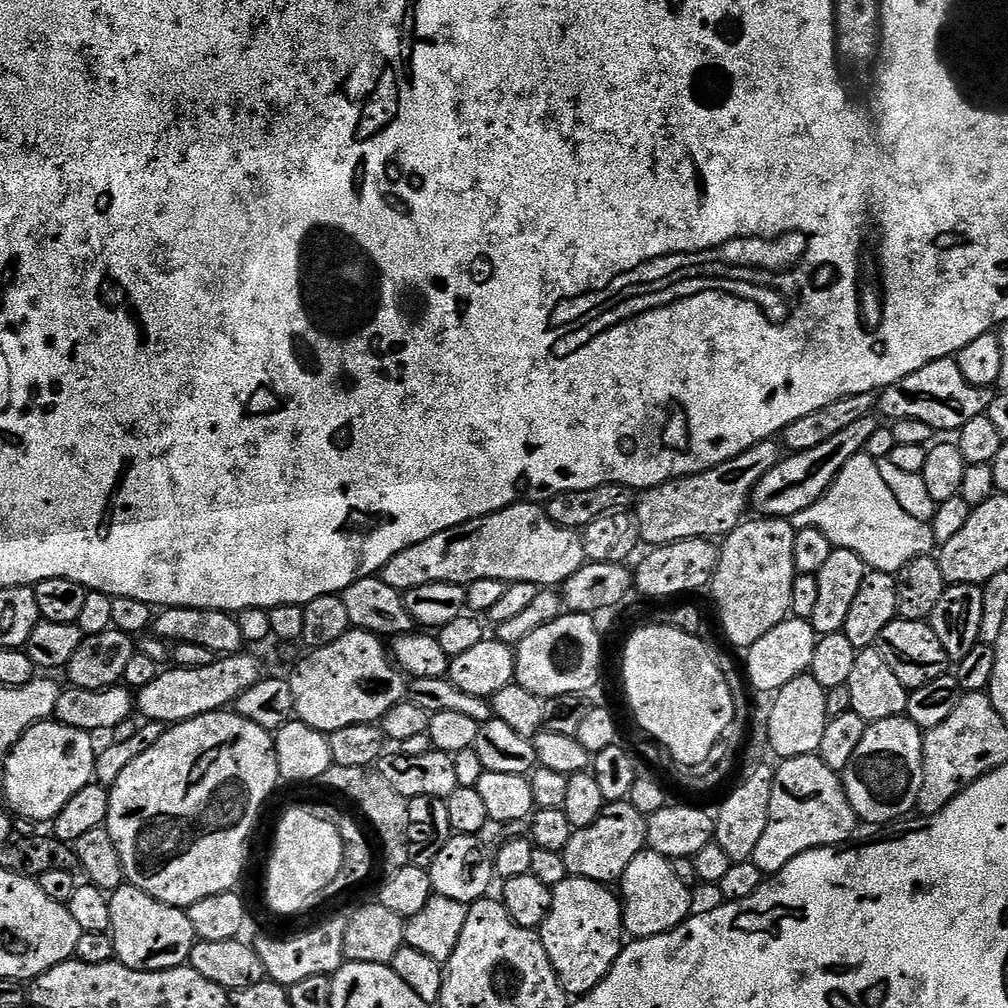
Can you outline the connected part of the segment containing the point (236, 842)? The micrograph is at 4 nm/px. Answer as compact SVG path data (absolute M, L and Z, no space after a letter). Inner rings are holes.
M234 710L202 714L198 718L190 718L180 724L171 725L162 734L162 738L158 738L158 742L154 742L154 746L150 746L146 754L138 754L138 758L134 758L134 762L130 762L130 766L126 766L126 770L122 770L122 774L118 774L116 781L108 788L110 810L106 827L110 838L114 838L114 846L118 846L118 858L122 858L125 881L133 884L138 890L150 894L150 898L158 898L158 902L166 902L170 906L185 910L194 902L202 902L202 898L214 898L214 894L233 891L244 872L244 863L248 860L248 839L256 828L256 819L259 818L264 803L271 798L276 784L280 783L273 733L262 726L254 726L254 722L242 718Z

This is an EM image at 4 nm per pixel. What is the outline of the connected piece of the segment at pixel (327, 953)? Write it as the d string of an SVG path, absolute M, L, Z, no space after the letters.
M342 915L310 929L309 932L300 932L289 940L275 940L272 936L258 937L254 940L254 947L258 950L258 958L262 958L265 977L279 984L291 986L302 982L302 978L332 976L346 963L344 939L347 925L347 919Z

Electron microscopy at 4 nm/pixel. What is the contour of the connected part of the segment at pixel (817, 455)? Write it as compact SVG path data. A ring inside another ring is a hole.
M879 415L858 418L858 422L846 426L838 434L833 434L830 442L822 442L822 446L814 446L814 450L802 450L785 455L780 463L775 464L760 479L758 486L754 486L750 501L751 511L764 518L791 518L814 506L814 502L818 502L818 498L826 494L834 478L838 478L842 466L846 466L850 458L864 452L866 442L870 442L874 430L880 427L882 420Z

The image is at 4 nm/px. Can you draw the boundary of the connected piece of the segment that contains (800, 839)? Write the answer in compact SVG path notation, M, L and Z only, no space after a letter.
M819 755L780 760L770 794L770 818L752 855L752 864L766 874L781 872L798 854L849 843L858 817L850 806L841 773L830 770Z

